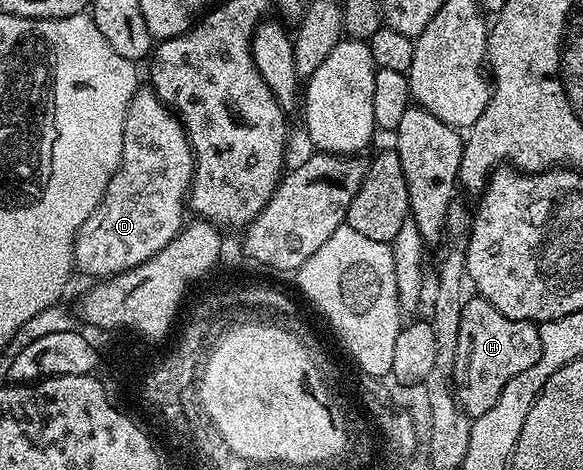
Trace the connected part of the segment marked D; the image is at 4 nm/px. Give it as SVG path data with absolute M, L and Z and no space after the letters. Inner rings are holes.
M152 88L138 89L134 94L131 104L127 108L127 120L123 128L123 152L121 153L121 163L116 172L111 176L111 180L107 184L105 194L101 197L101 203L95 208L95 212L83 224L83 228L77 233L73 239L73 261L76 269L81 270L85 274L90 274L90 279L104 280L112 278L113 275L135 268L139 264L143 264L143 260L147 260L151 256L155 256L155 252L159 252L163 247L181 231L183 219L181 217L187 214L186 198L189 193L190 186L193 185L193 150L189 146L189 141L185 135L185 127L181 125L180 118L169 109L165 103L159 100L159 96Z

